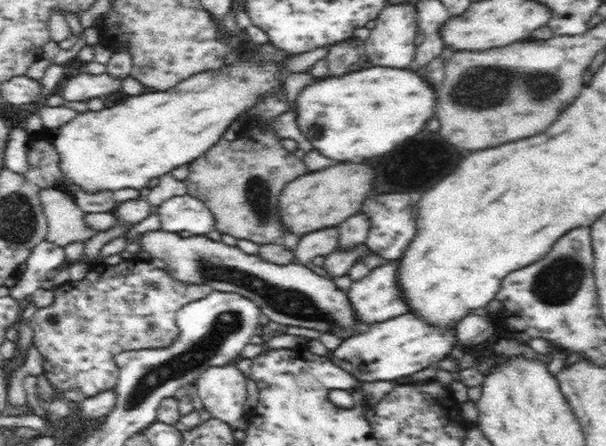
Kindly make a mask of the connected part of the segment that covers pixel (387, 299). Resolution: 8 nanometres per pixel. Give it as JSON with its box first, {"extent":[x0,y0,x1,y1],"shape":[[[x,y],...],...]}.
{"extent":[346,260,410,326],"shape":[[[390,260],[373,268],[368,276],[351,282],[346,295],[363,324],[371,326],[410,312],[408,303],[400,295],[396,279],[398,266],[400,263]]]}

